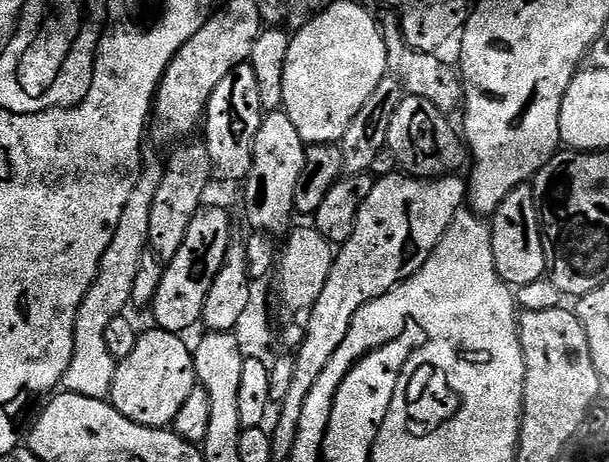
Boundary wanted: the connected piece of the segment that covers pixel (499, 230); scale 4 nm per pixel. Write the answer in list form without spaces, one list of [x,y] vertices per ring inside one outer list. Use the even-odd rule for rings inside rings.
[[[531,184],[520,185],[491,214],[492,250],[494,267],[509,287],[519,287],[541,280],[548,272],[544,236],[540,234],[540,207],[535,188]]]

